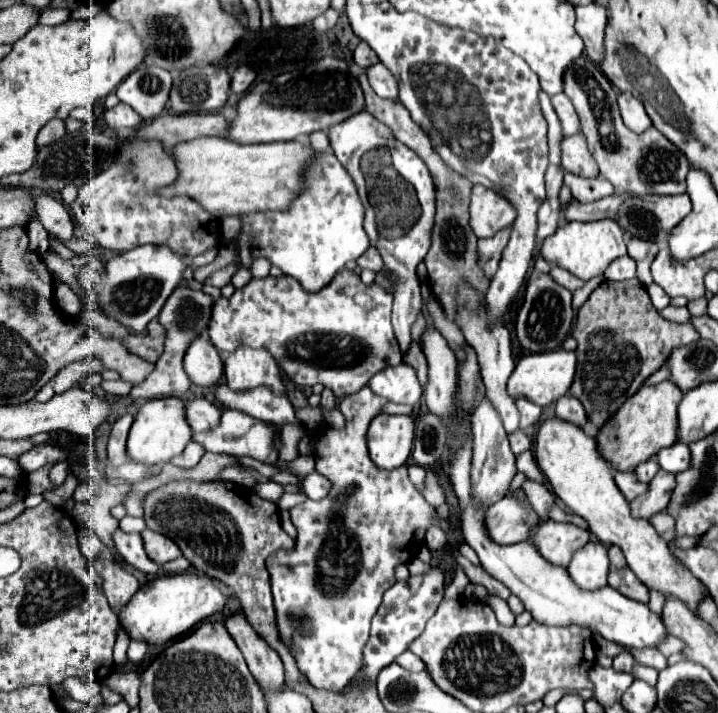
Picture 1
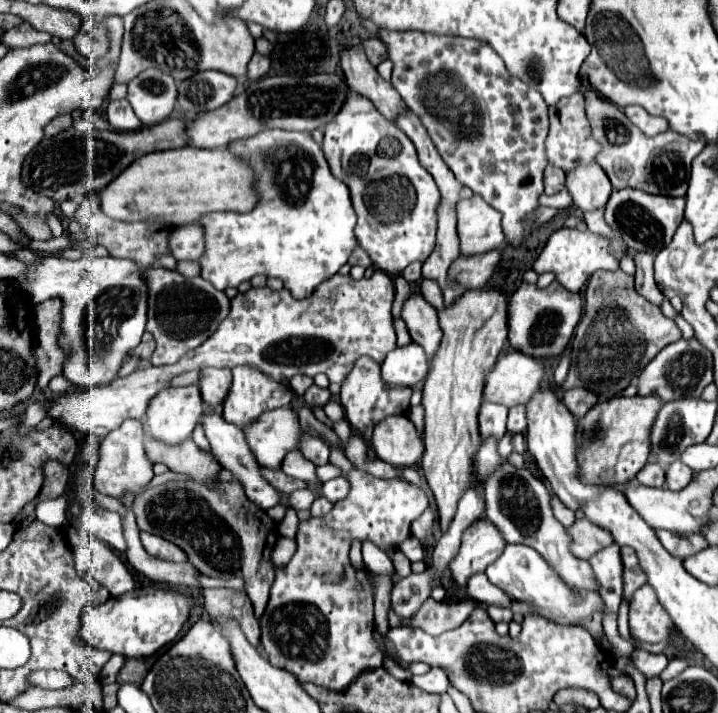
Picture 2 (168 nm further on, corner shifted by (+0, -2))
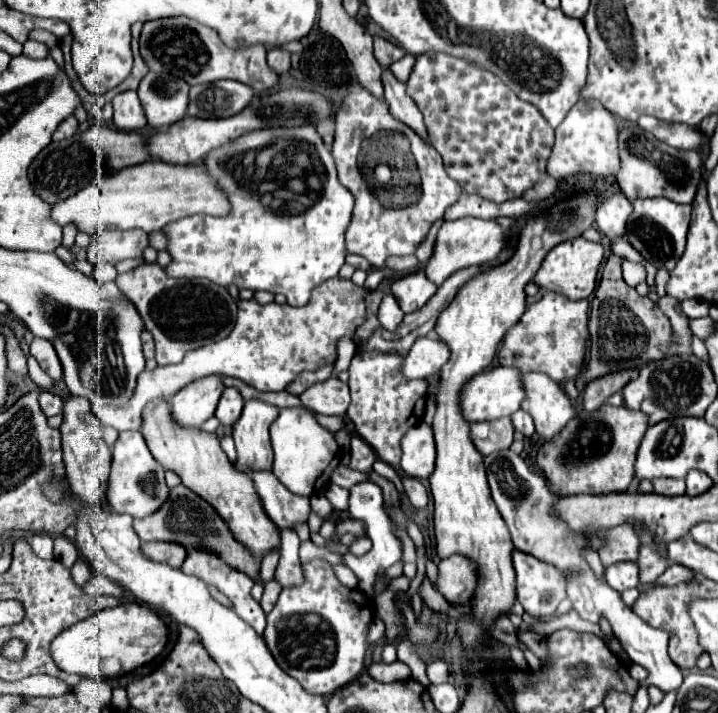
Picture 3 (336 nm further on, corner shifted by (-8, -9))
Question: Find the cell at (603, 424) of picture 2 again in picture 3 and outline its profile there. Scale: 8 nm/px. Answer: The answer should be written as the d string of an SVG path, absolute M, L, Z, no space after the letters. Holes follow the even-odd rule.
M601 405L593 413L575 415L559 437L551 437L537 451L537 467L551 493L557 495L599 495L627 491L635 479L635 457L647 431L647 415L623 407Z

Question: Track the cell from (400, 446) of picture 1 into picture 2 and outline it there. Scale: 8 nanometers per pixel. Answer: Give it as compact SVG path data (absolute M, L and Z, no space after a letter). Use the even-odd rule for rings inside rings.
M405 414L381 420L373 430L371 442L377 458L397 468L415 466L425 450L413 422Z

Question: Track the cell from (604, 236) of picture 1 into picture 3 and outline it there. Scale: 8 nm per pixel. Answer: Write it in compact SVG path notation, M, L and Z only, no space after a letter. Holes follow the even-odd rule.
M583 237L561 243L559 247L553 247L551 253L547 253L547 257L543 259L543 265L533 277L533 283L539 285L541 289L561 293L569 299L587 299L595 289L597 271L599 271L603 257L605 257L605 249L601 243L591 243Z

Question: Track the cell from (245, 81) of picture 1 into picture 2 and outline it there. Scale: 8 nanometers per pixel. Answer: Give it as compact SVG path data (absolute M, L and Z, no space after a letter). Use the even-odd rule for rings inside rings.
M255 54L247 66L247 80L259 80L261 76L265 76L269 70L269 58Z

